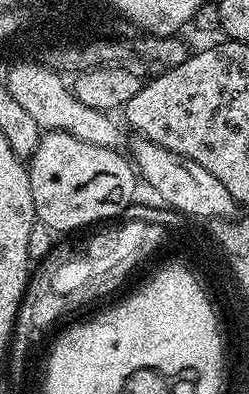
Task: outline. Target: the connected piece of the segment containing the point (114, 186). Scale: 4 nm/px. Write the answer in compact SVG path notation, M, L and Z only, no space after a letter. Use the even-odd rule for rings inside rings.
M46 131L27 164L37 220L62 234L122 215L134 203L139 176L121 154L116 148L95 146L66 132Z

